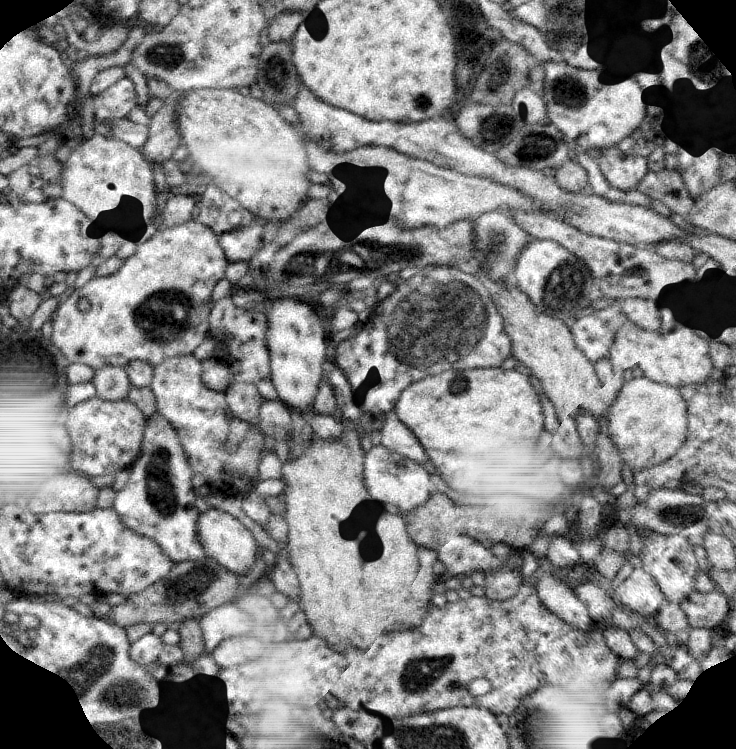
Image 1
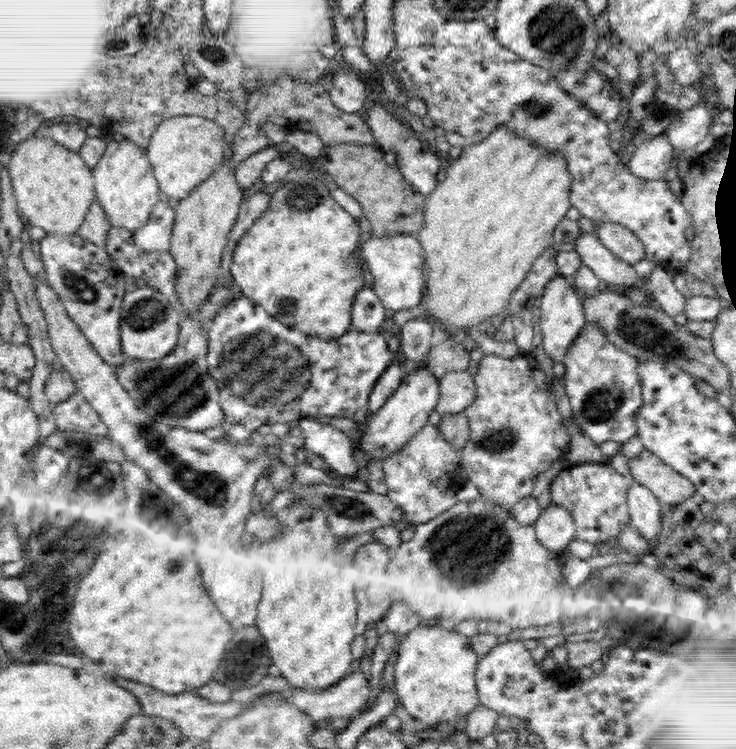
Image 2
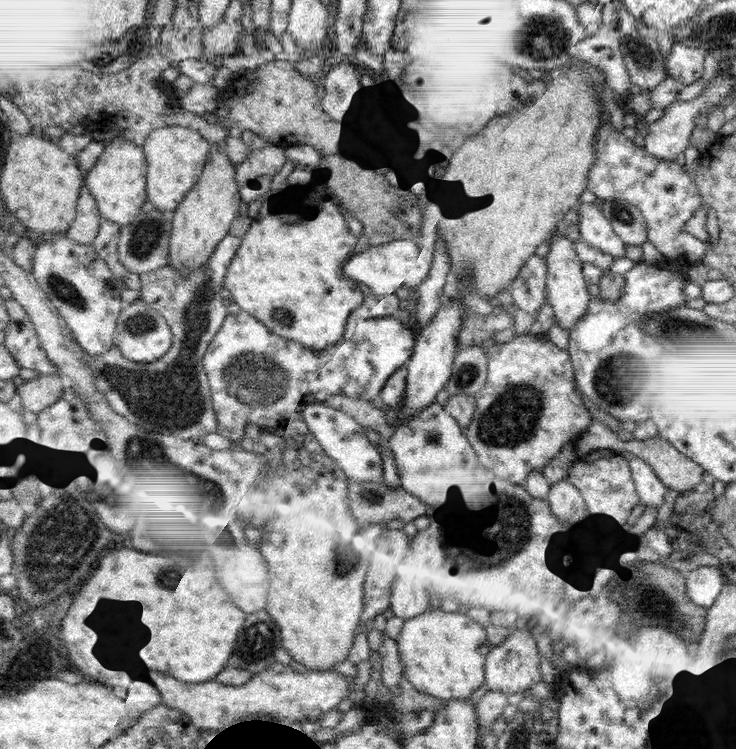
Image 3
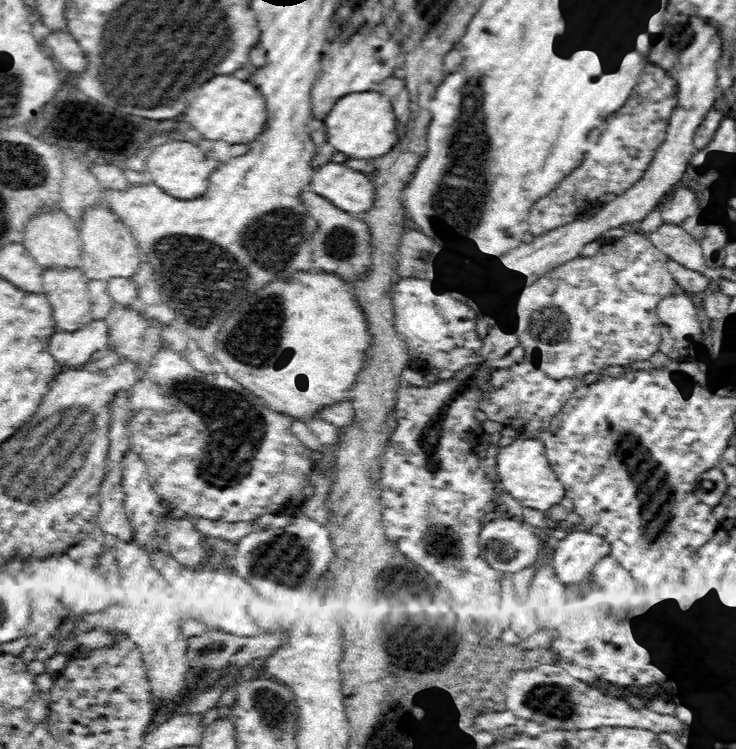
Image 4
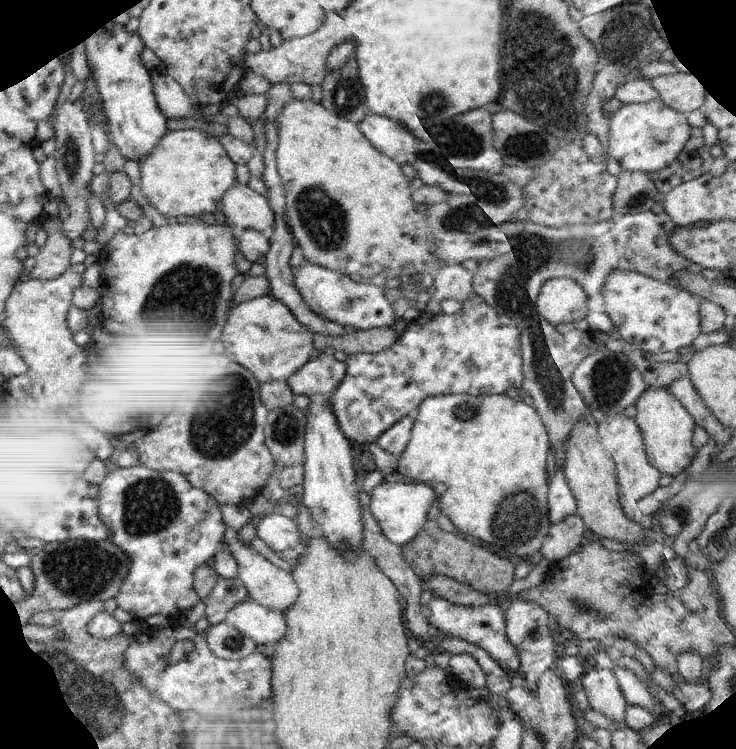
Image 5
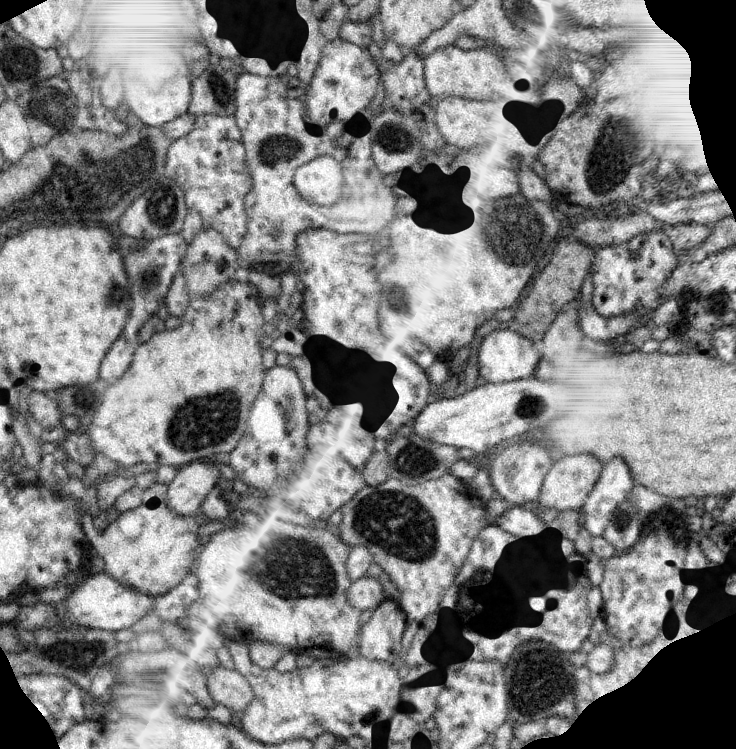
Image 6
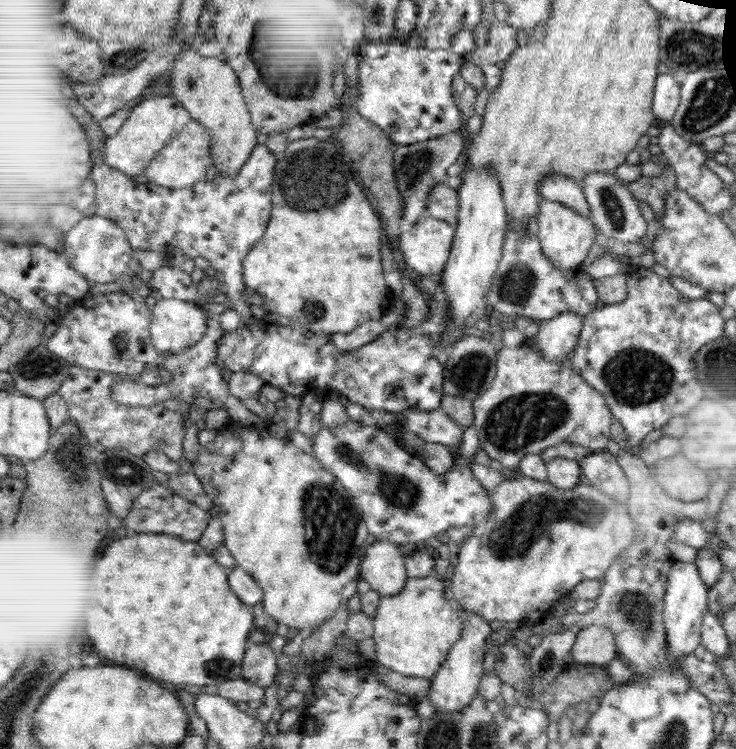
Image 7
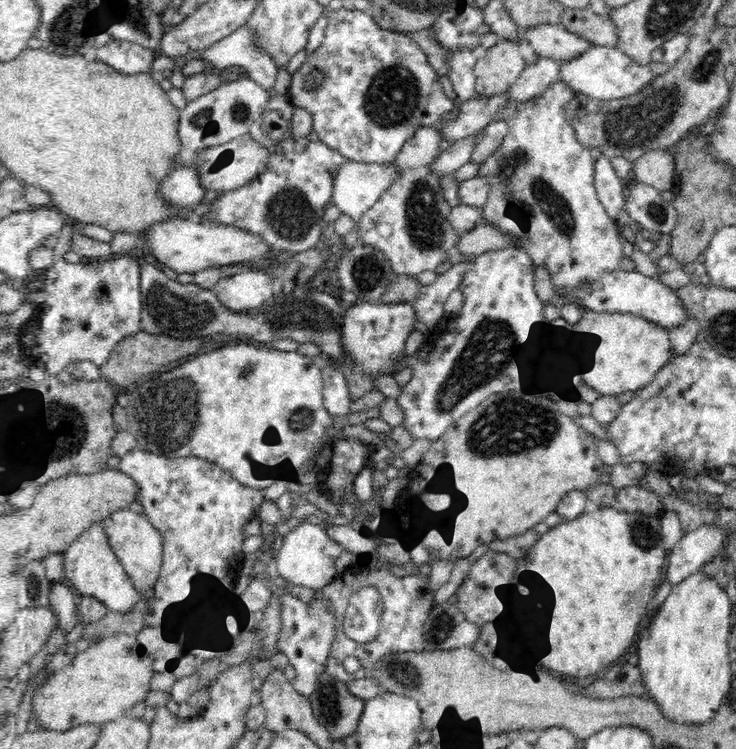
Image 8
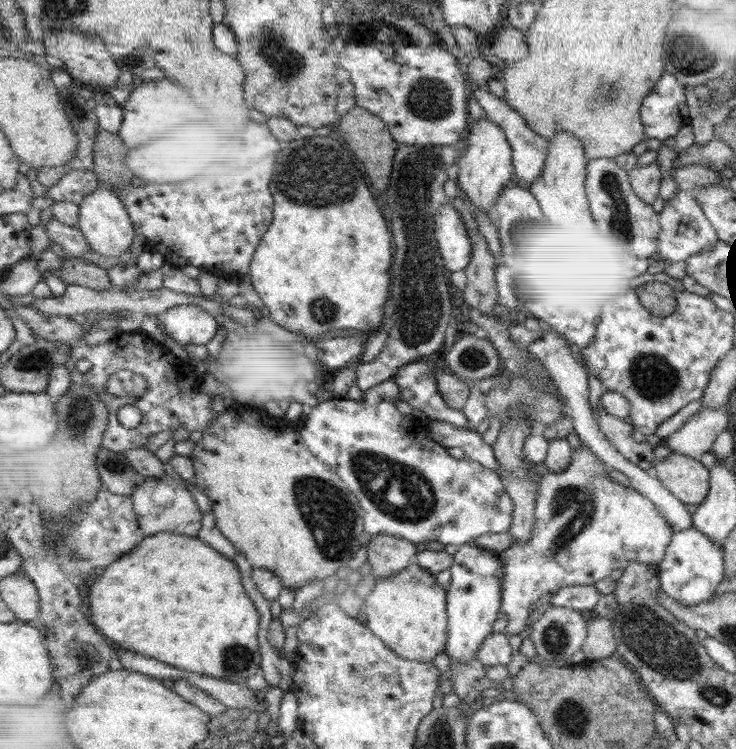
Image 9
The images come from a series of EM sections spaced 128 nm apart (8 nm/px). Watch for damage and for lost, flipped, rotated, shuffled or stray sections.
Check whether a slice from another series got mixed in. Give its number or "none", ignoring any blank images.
4

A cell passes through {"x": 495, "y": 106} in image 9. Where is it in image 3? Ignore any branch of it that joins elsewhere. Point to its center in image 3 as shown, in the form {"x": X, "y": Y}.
{"x": 595, "y": 231}

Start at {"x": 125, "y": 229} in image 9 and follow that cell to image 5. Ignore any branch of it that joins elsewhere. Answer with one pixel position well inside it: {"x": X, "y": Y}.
{"x": 651, "y": 316}

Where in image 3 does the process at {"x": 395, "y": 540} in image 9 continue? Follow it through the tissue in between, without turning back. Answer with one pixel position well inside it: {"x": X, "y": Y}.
{"x": 409, "y": 599}

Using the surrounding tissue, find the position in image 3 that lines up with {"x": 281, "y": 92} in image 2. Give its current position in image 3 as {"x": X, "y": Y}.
{"x": 273, "y": 103}

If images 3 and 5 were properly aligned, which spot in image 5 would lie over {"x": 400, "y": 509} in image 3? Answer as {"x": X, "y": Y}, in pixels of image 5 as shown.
{"x": 274, "y": 274}

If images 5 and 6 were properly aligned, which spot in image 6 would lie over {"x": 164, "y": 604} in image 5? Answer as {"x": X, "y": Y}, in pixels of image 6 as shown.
{"x": 577, "y": 592}

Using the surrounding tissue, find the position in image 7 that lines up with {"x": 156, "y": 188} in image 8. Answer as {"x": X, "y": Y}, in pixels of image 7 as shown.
{"x": 536, "y": 148}

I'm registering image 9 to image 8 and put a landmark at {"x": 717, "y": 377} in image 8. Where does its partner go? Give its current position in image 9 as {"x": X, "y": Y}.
{"x": 394, "y": 723}

